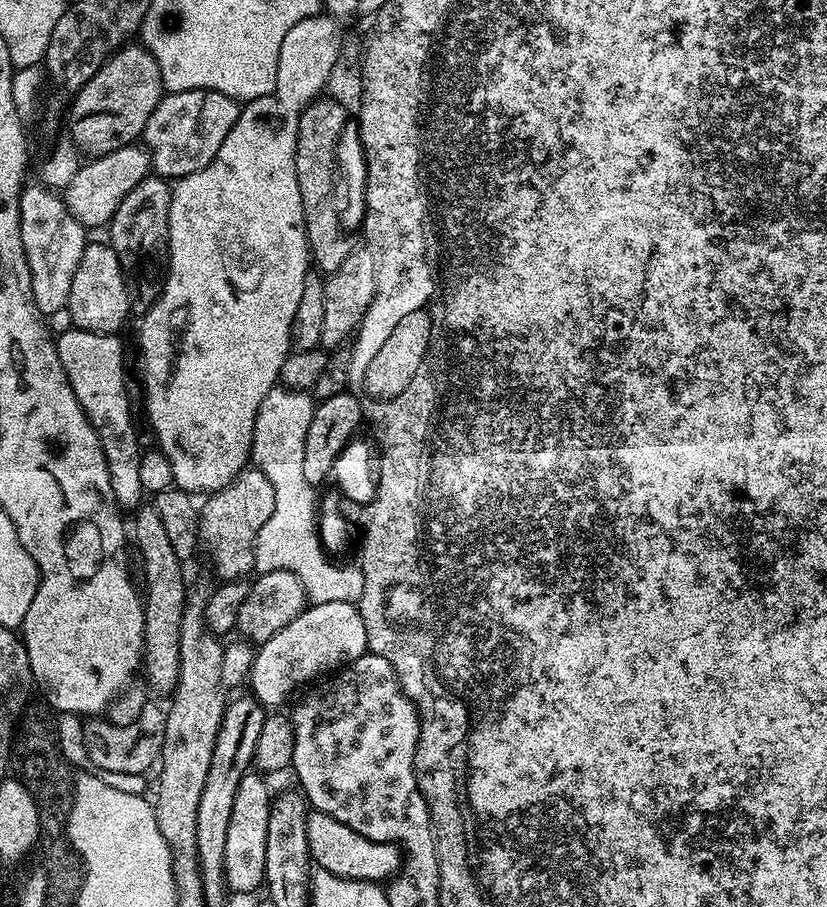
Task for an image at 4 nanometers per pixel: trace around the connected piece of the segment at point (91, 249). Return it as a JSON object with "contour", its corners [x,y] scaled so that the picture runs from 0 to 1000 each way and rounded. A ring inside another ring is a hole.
{"contour":[[[103,268],[99,289],[89,302],[89,311],[85,314],[82,342],[87,347],[91,361],[103,362],[106,366],[144,367],[150,352],[157,348],[155,316],[150,310],[150,299],[143,289],[143,280],[138,280],[134,269]]]}

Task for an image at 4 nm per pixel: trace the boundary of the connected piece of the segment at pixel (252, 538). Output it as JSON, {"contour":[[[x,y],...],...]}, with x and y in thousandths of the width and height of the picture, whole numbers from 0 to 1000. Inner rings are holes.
{"contour":[[[301,514],[282,527],[272,538],[266,538],[262,542],[255,544],[252,551],[241,561],[242,567],[242,593],[244,604],[252,607],[252,613],[256,616],[256,626],[266,634],[267,641],[289,639],[299,636],[310,625],[307,620],[307,602],[312,598],[312,584],[331,567],[331,536],[326,536],[326,527],[317,523],[308,514]]]}

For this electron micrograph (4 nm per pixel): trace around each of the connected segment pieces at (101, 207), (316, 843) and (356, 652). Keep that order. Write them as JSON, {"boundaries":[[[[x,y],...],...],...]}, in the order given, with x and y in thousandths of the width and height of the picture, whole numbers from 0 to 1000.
{"boundaries":[[[[164,159],[145,162],[131,171],[112,173],[98,182],[77,208],[77,223],[87,238],[103,251],[127,250],[152,214],[172,201],[172,196],[180,194],[183,184],[184,173],[178,163]]],[[[374,894],[370,920],[381,956],[409,968],[468,972],[484,959],[486,940],[479,932],[452,928],[447,924],[434,922],[428,915],[423,915],[423,911],[409,906],[409,902],[399,902],[399,897],[393,895]]],[[[418,664],[377,666],[369,669],[366,677],[356,681],[351,690],[331,699],[331,703],[326,703],[320,710],[313,711],[310,729],[305,732],[304,766],[313,776],[318,776],[320,782],[337,782],[340,779],[337,776],[362,754],[371,755],[388,743],[400,742],[417,730],[433,727],[444,718],[443,690],[438,686],[435,671],[430,666]]]]}

